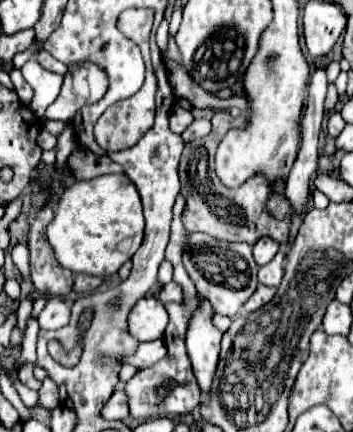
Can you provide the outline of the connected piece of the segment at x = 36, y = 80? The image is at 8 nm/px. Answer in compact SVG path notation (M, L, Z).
M35 59L27 61L21 67L21 73L25 81L35 91L29 107L41 119L45 115L45 109L57 99L63 85L63 77L47 69L43 69Z

